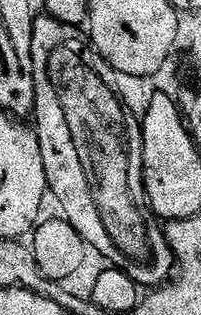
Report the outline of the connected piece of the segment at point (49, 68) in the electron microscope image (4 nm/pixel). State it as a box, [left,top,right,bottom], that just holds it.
[32,16,174,288]

